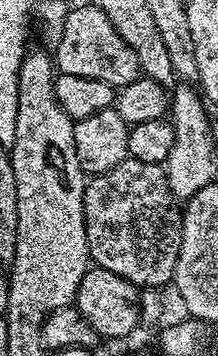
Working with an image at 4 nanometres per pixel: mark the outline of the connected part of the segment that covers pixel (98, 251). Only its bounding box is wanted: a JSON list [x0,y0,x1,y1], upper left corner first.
[85,159,182,290]

